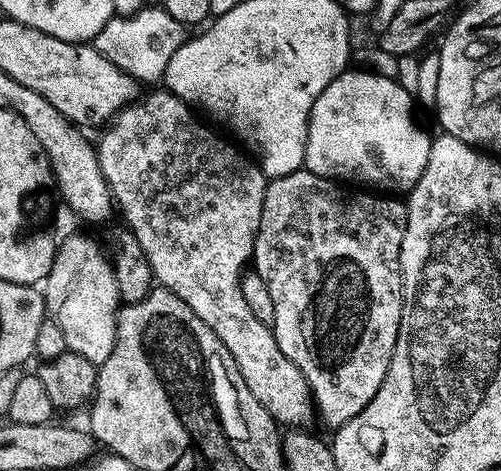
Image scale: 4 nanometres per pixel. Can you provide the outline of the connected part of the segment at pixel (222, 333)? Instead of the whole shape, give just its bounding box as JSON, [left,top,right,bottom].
[96,87,316,426]

